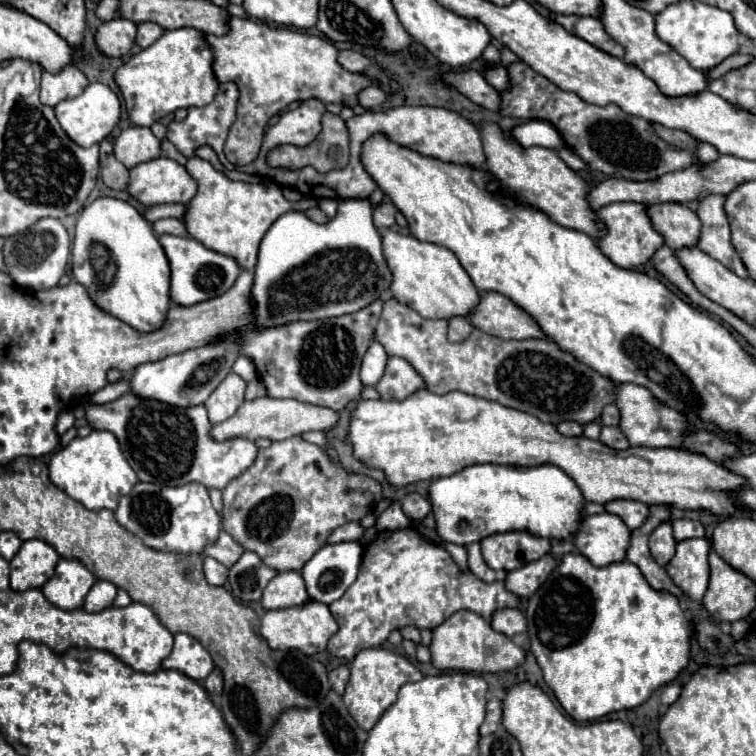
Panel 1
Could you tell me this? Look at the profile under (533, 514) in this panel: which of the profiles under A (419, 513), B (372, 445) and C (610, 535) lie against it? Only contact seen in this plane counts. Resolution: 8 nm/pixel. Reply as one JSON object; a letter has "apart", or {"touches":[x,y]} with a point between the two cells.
{"A":{"touches":[429,502]},"B":{"touches":[519,466]},"C":{"touches":[577,527]}}

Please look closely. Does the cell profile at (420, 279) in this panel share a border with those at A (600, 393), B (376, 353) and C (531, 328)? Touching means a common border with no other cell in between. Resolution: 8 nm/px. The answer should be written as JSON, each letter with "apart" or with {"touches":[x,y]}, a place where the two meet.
{"A":{"touches":[417,311]},"B":"apart","C":{"touches":[475,305]}}

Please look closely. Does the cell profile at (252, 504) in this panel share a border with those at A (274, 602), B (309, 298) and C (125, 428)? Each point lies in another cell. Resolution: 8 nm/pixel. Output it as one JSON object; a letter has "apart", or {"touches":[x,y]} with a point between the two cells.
{"A":{"touches":[290,569]},"B":"apart","C":{"touches":[245,469]}}

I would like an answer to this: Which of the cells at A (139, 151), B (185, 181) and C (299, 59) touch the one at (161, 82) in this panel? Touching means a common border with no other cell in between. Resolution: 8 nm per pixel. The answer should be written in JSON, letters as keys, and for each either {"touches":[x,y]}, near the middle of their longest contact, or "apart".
{"A":{"touches":[141,126]},"B":"apart","C":{"touches":[212,58]}}

